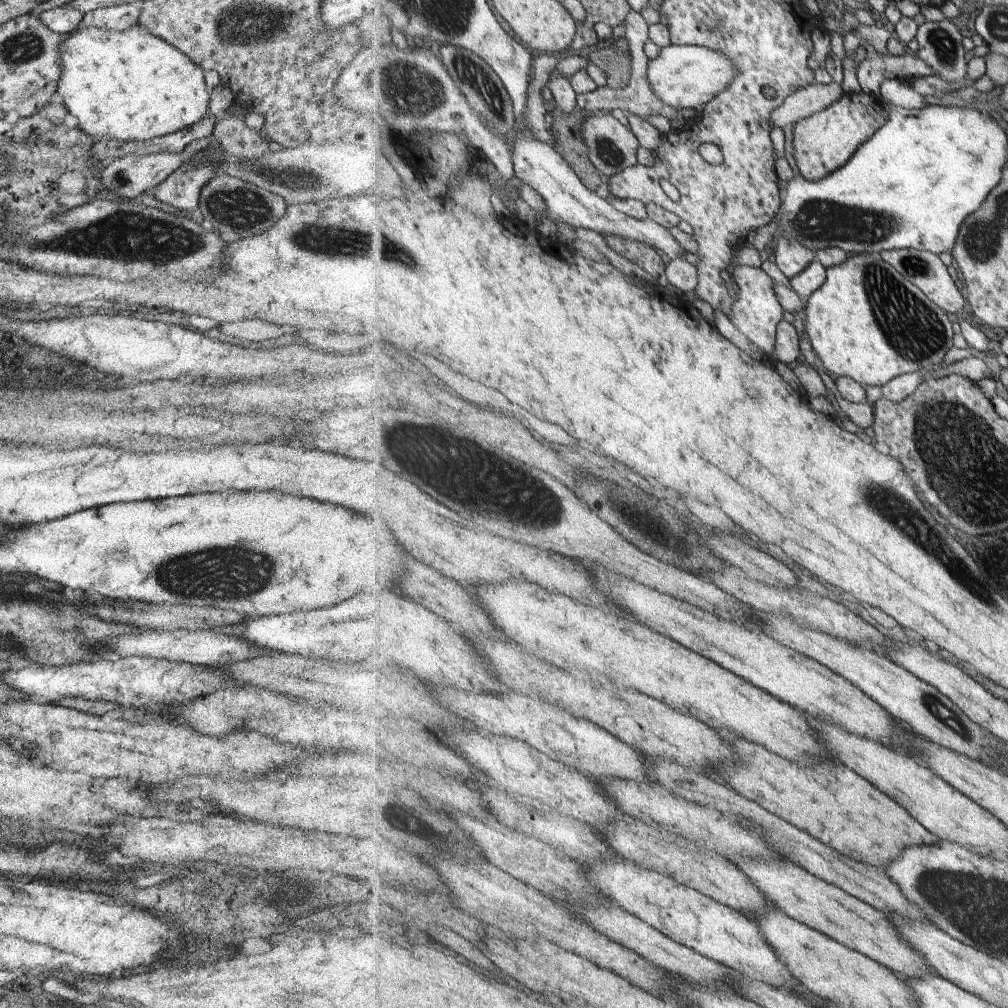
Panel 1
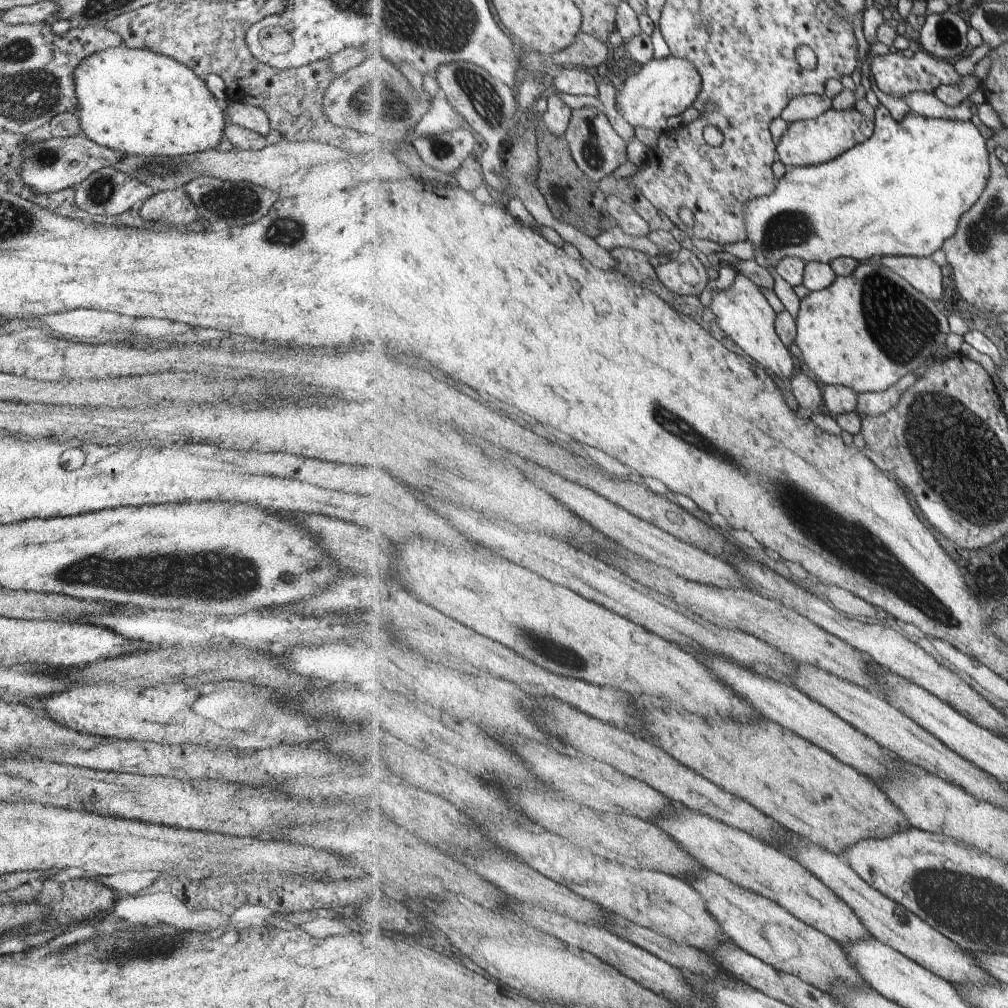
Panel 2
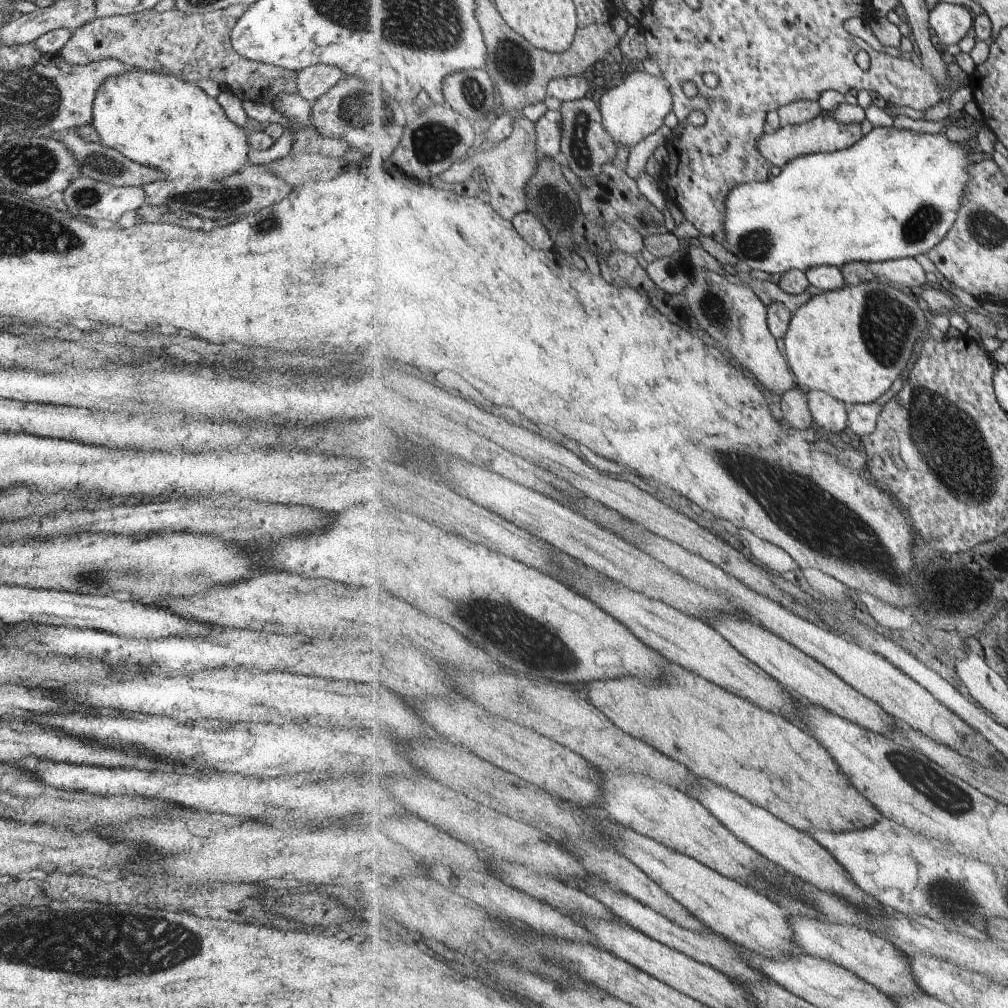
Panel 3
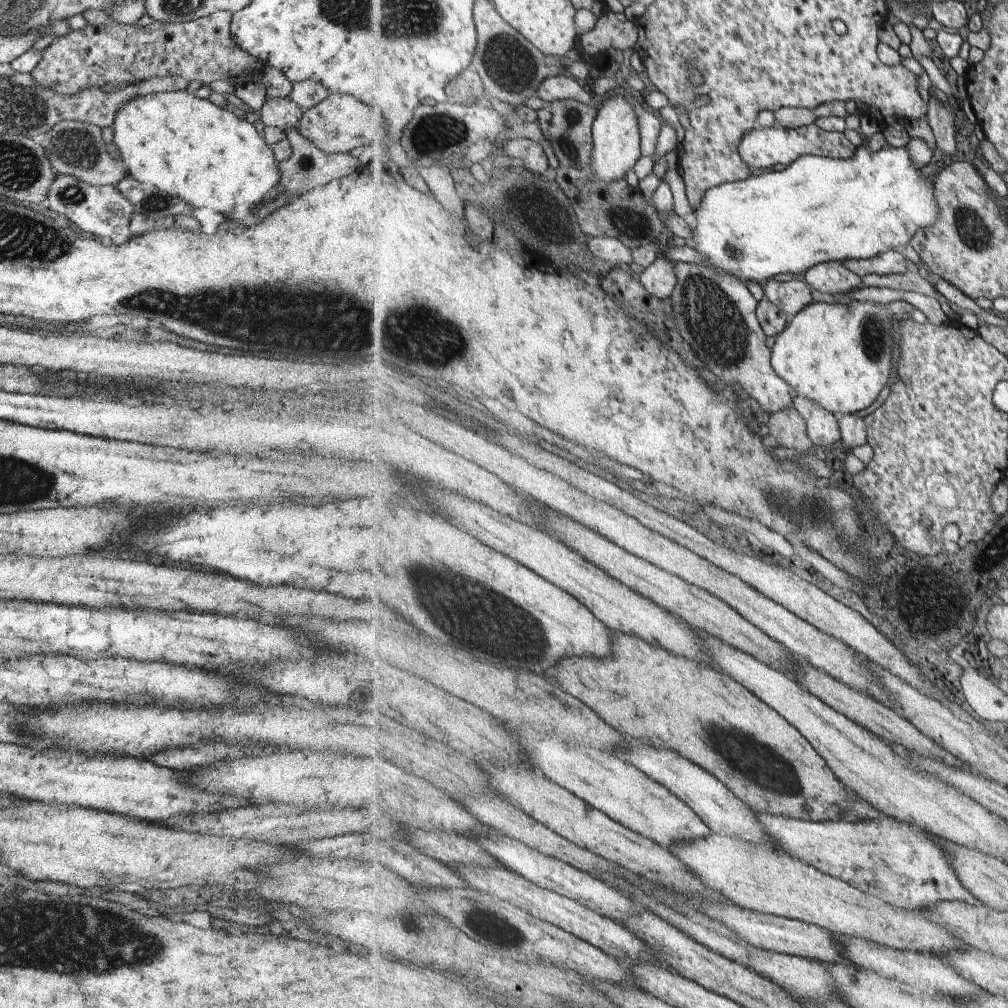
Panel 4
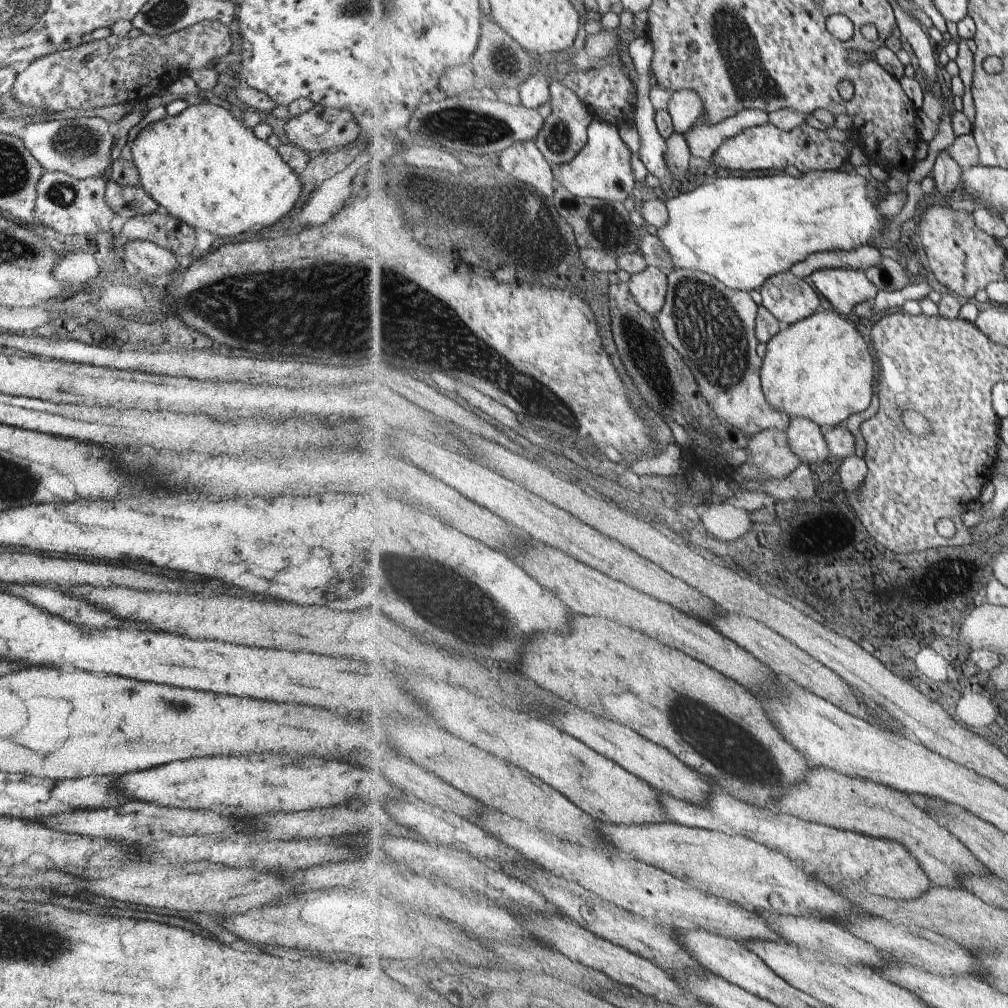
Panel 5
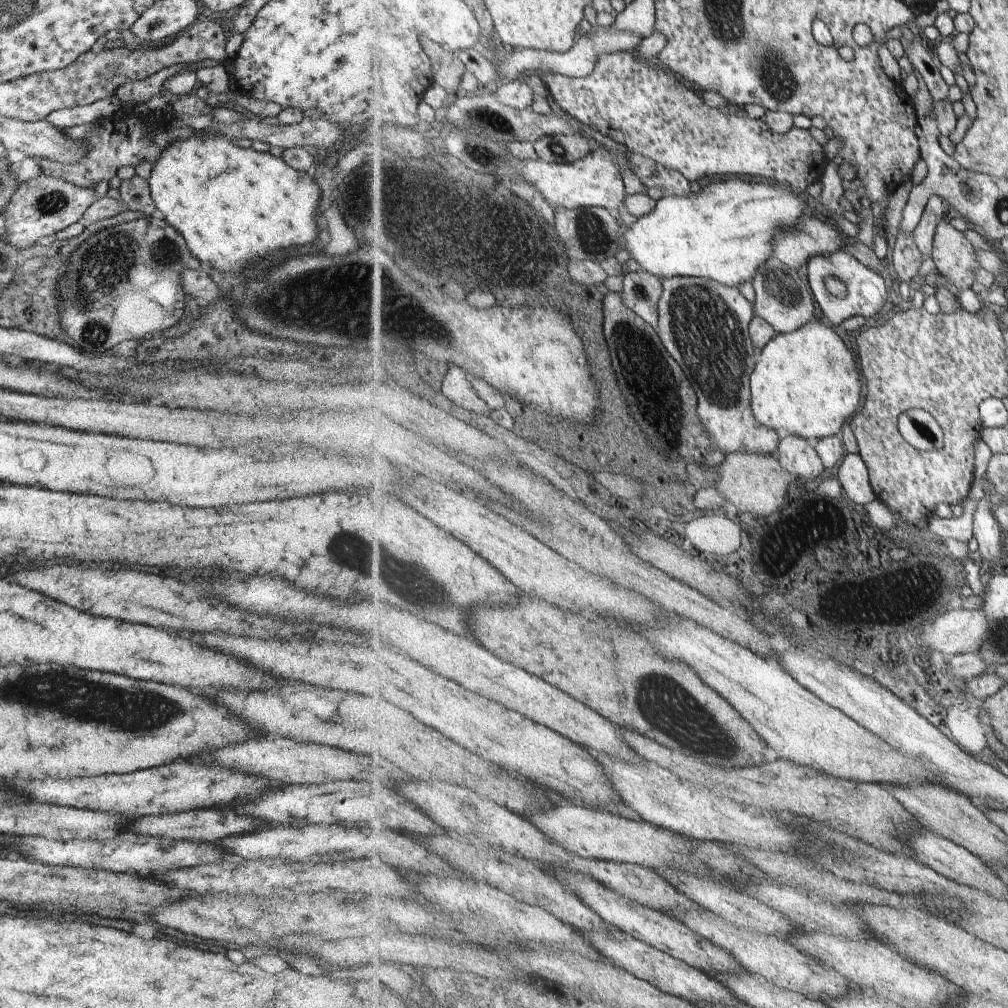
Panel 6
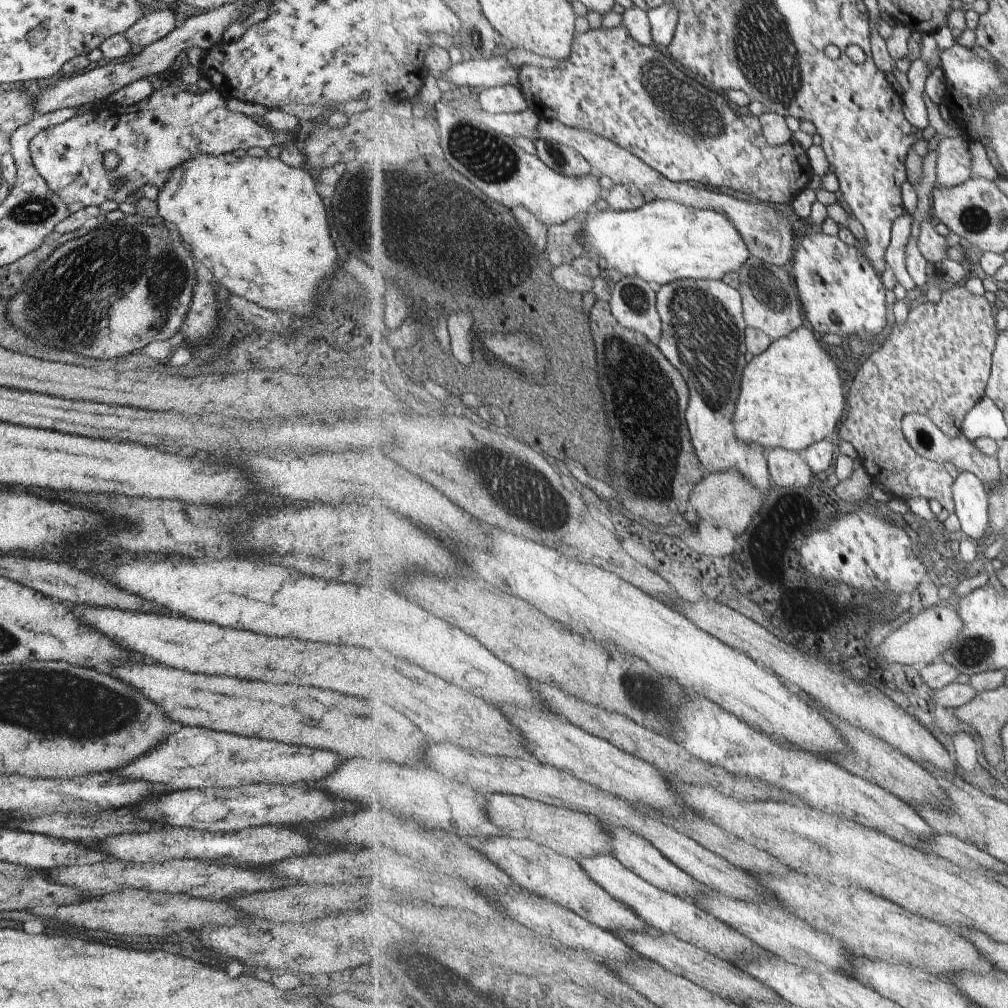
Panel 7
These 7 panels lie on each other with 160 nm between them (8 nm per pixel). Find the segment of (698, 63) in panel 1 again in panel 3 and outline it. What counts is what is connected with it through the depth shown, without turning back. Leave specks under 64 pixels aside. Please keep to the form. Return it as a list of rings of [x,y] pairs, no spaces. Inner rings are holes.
[[[638,68],[619,86],[607,90],[599,98],[603,124],[609,134],[612,134],[616,144],[619,142],[626,146],[635,146],[664,126],[667,116],[674,112],[675,97],[667,77],[663,74],[660,77],[651,76]]]

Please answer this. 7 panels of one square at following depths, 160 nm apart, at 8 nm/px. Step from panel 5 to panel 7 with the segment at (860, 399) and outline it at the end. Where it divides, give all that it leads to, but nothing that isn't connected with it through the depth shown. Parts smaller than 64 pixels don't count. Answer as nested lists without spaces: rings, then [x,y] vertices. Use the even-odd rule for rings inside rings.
[[[799,327],[772,345],[746,366],[738,400],[736,433],[740,441],[804,452],[840,428],[845,418],[847,396],[839,366],[821,344],[813,328]]]

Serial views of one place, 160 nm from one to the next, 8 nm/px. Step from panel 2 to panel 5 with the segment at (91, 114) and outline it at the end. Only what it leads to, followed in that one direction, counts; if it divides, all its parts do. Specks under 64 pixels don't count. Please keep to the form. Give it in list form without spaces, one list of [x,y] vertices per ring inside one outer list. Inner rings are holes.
[[[211,103],[188,105],[185,109],[173,116],[164,115],[163,118],[145,125],[136,133],[136,138],[133,138],[129,144],[129,150],[132,156],[132,163],[138,174],[139,186],[149,195],[157,204],[163,206],[167,213],[172,217],[178,218],[182,223],[192,226],[195,232],[209,231],[215,238],[229,238],[229,236],[237,236],[245,230],[249,230],[251,226],[259,224],[259,226],[269,226],[273,222],[277,222],[283,214],[287,214],[295,200],[297,200],[299,191],[301,190],[301,181],[298,176],[293,174],[292,170],[283,162],[283,159],[277,154],[266,141],[258,139],[249,127],[243,126],[238,117],[235,117],[231,112],[212,105]]]

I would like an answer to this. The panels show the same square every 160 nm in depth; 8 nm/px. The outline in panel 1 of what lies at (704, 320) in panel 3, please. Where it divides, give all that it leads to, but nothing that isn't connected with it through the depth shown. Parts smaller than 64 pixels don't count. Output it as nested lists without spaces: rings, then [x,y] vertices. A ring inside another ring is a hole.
[[[735,265],[733,269],[734,281],[738,288],[735,294],[731,322],[735,328],[745,335],[765,354],[772,356],[778,338],[778,324],[783,321],[785,310],[779,304],[775,290],[776,282],[760,267]]]

